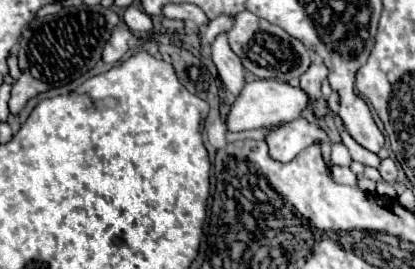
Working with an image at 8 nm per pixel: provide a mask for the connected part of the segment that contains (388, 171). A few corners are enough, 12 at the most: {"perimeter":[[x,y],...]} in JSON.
{"perimeter":[[391,158],[381,160],[381,178],[389,184],[397,180],[397,166]]}

